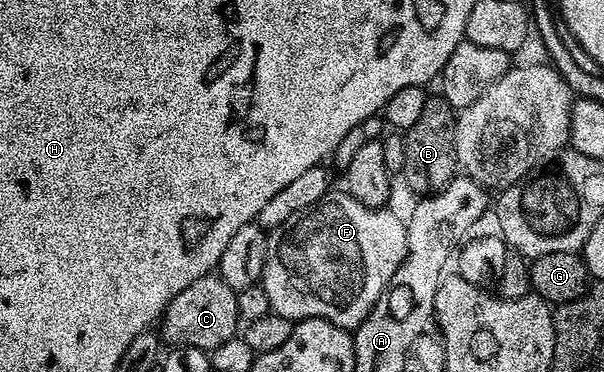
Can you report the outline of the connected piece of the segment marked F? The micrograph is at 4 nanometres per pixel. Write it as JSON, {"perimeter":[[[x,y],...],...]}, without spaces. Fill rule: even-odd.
{"perimeter":[[[329,192],[320,202],[313,204],[309,208],[305,208],[301,212],[297,212],[293,216],[289,216],[289,220],[285,220],[282,228],[274,231],[267,240],[267,259],[265,260],[265,272],[261,279],[261,285],[264,292],[269,296],[269,304],[274,313],[285,316],[292,320],[302,320],[305,318],[324,318],[333,324],[344,328],[354,328],[363,323],[369,311],[373,308],[373,304],[377,299],[383,297],[383,289],[389,284],[389,280],[397,272],[397,268],[402,264],[404,256],[407,255],[407,227],[404,219],[398,218],[391,211],[391,208],[376,208],[366,206],[357,201],[351,194],[346,192]]]}

